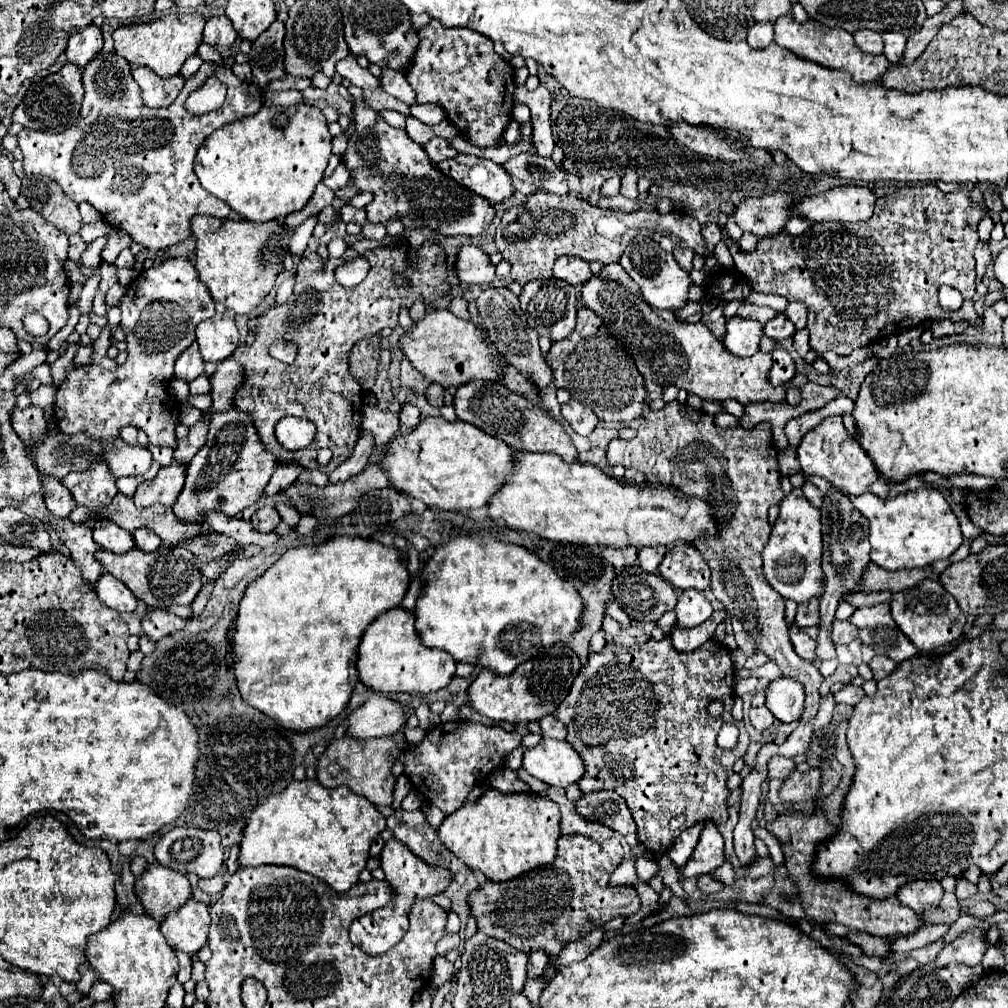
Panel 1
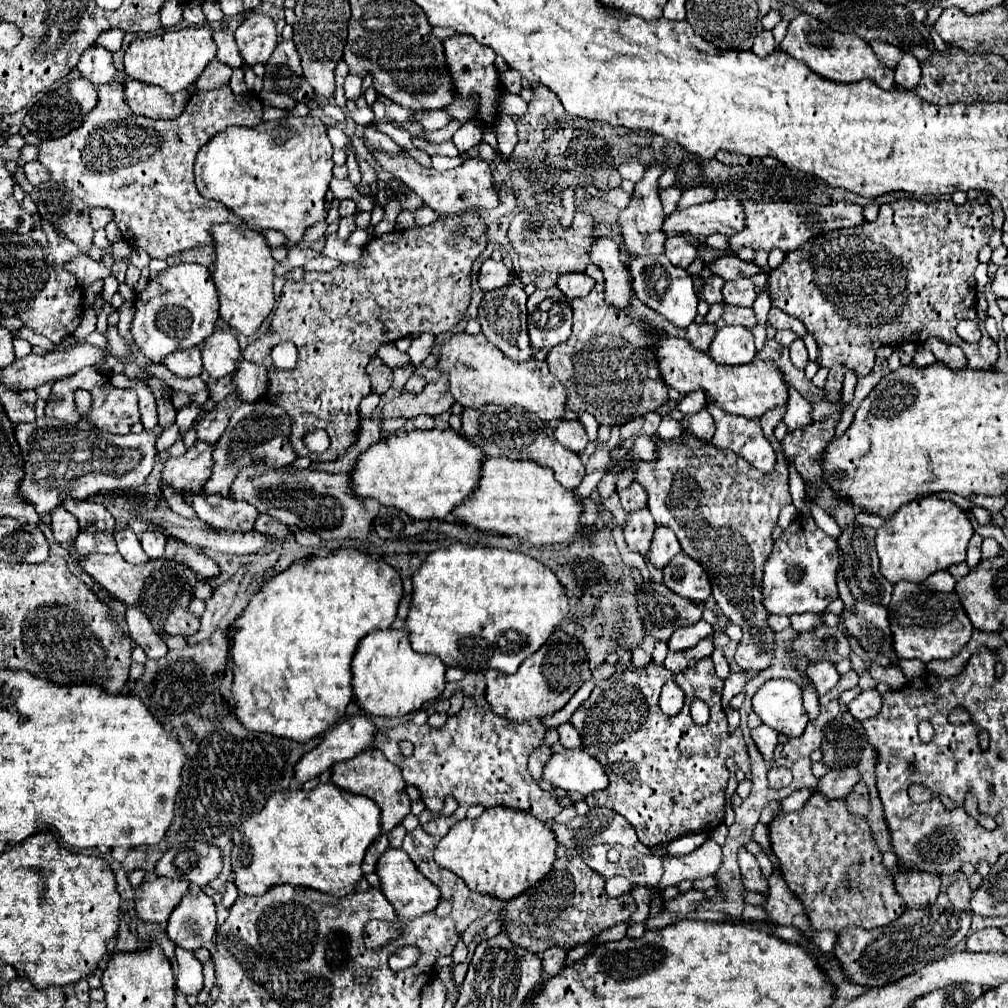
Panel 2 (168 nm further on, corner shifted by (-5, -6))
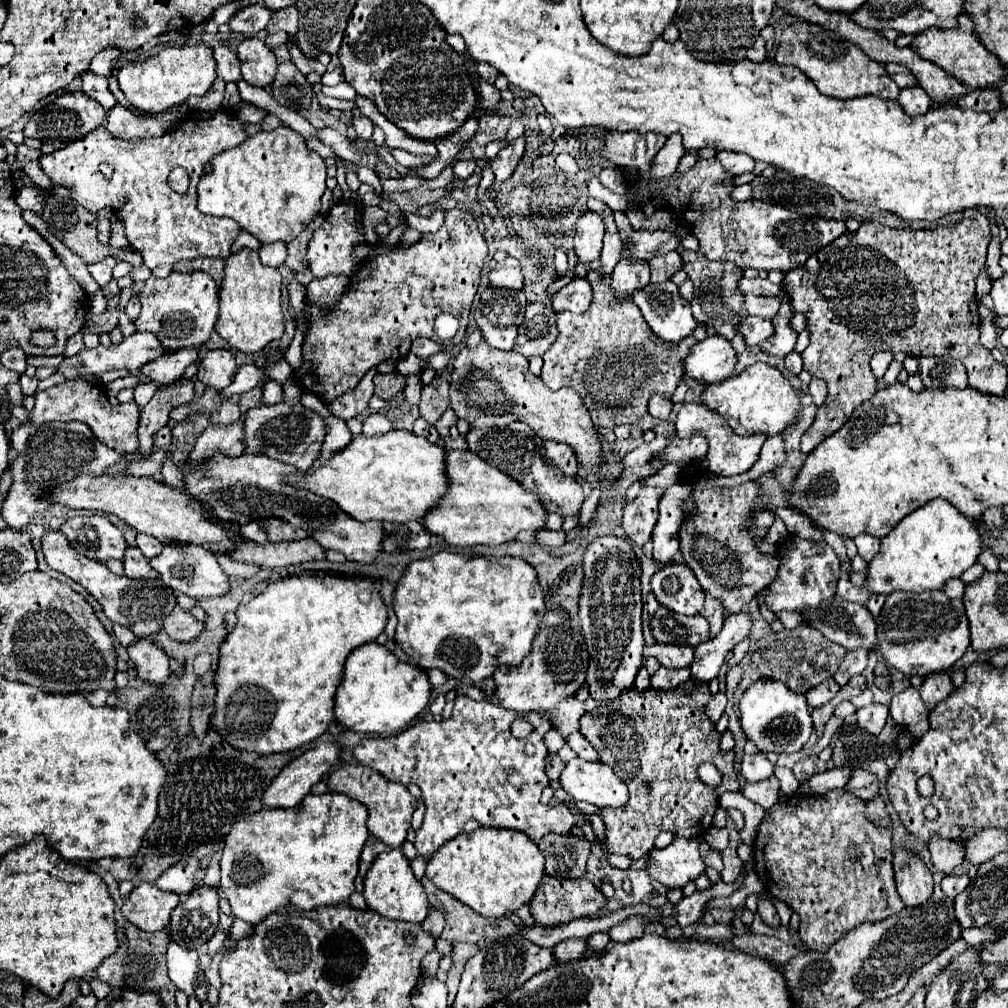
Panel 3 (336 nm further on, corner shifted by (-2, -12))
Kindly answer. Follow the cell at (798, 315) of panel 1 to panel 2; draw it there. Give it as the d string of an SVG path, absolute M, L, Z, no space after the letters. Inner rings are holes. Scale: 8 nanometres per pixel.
M770 308L768 312L768 324L774 328L774 330L794 330L798 336L804 336L806 330L804 330L804 324L796 318L792 318L790 314L784 314L782 310L778 308Z

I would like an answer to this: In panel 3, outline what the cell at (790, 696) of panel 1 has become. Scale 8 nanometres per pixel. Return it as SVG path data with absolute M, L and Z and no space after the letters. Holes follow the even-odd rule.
M759 680L747 688L739 702L741 710L741 728L755 742L761 752L785 752L793 754L805 746L809 740L813 722L807 700L803 694L795 694L791 688L777 680Z

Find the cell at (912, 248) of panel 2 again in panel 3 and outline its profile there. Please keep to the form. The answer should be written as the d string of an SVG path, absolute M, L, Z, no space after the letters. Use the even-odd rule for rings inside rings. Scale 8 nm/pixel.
M977 214L975 218L971 220L961 220L959 224L951 224L951 226L939 226L935 230L899 230L899 228L887 228L879 222L863 222L861 228L853 234L843 234L839 236L837 240L833 240L833 244L821 248L821 252L815 252L813 256L809 256L809 260L801 266L801 268L795 268L793 272L787 272L785 274L785 280L783 280L783 292L785 296L789 298L789 304L793 308L793 312L799 312L807 318L807 330L809 330L809 338L811 338L811 344L807 346L807 350L801 354L803 356L803 368L815 376L815 378L821 378L827 382L827 400L825 404L819 406L817 410L817 416L813 420L813 424L805 430L803 438L801 438L801 452L803 454L809 454L817 444L821 444L827 436L835 434L851 416L851 412L861 404L865 402L867 398L871 398L875 392L877 392L877 386L871 384L871 368L869 368L869 360L875 352L905 352L909 356L945 356L949 354L951 358L957 358L963 362L963 366L967 368L967 374L969 374L969 386L979 390L979 392L987 392L987 394L1005 394L1005 388L1007 388L1007 370L1003 364L999 364L991 352L979 342L979 312L977 312L977 302L975 302L975 276L977 272L981 270L981 266L985 264L985 256L987 256L987 246L989 246L989 240L991 240L991 230L989 230L989 220L987 216L983 214Z

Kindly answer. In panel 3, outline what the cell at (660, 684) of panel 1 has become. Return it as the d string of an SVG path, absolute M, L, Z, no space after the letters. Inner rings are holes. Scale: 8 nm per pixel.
M687 680L681 688L661 692L655 688L647 688L645 692L639 692L635 686L629 688L629 692L621 692L617 700L605 700L605 704L599 704L593 712L585 712L579 720L579 732L597 748L599 760L607 764L629 788L629 804L625 808L599 808L599 816L605 822L605 846L611 854L627 854L633 860L639 860L643 854L647 854L653 848L655 838L669 830L675 836L681 838L699 838L705 836L707 830L711 830L713 814L719 806L719 796L727 790L741 790L739 780L733 770L733 758L735 752L723 752L719 748L721 734L715 728L715 722L709 720L705 714L705 706L711 700L711 692L707 688L707 682ZM703 762L711 762L721 772L723 780L717 786L707 786L701 782L697 768Z

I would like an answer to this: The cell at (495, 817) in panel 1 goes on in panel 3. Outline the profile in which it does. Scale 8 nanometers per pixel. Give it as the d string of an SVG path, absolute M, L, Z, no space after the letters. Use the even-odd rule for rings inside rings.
M477 828L475 832L461 832L449 844L441 846L441 852L435 852L427 862L427 878L441 890L449 892L475 912L487 918L501 918L511 914L513 910L529 904L533 898L541 878L545 876L545 856L541 856L537 844L529 840L529 836L521 836L521 832L509 832L507 828Z

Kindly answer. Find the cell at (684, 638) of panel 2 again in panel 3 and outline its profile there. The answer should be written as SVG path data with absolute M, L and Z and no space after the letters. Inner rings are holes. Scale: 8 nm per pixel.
M653 644L645 646L645 658L653 656L665 668L683 668L693 662L693 648L689 646L671 646L671 644Z

